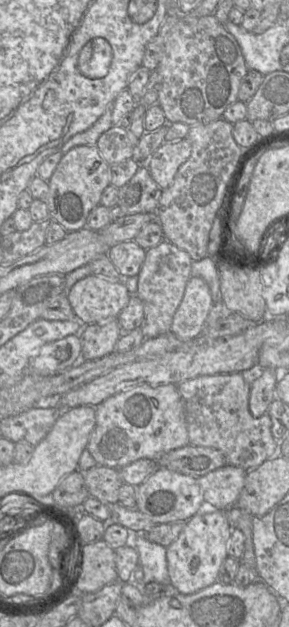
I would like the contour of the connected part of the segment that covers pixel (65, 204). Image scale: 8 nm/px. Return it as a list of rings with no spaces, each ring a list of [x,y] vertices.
[[[79,145],[65,153],[48,180],[49,193],[45,203],[49,218],[62,225],[67,232],[86,226],[90,212],[100,205],[104,189],[110,185],[110,165],[103,159],[96,145]]]

